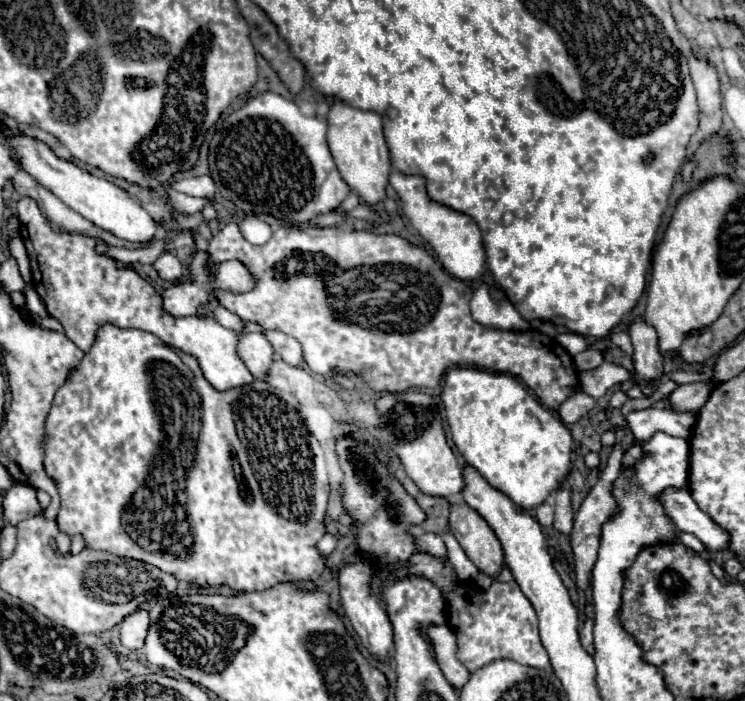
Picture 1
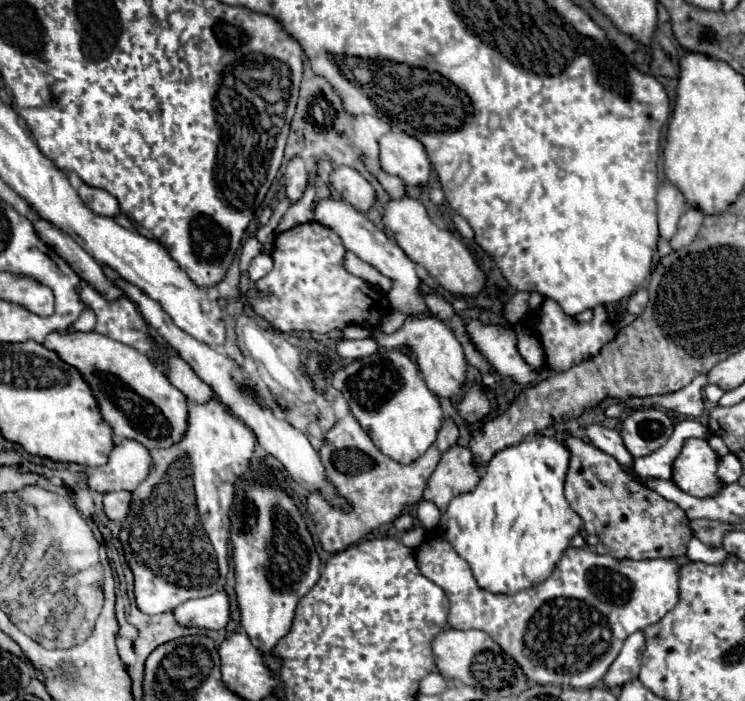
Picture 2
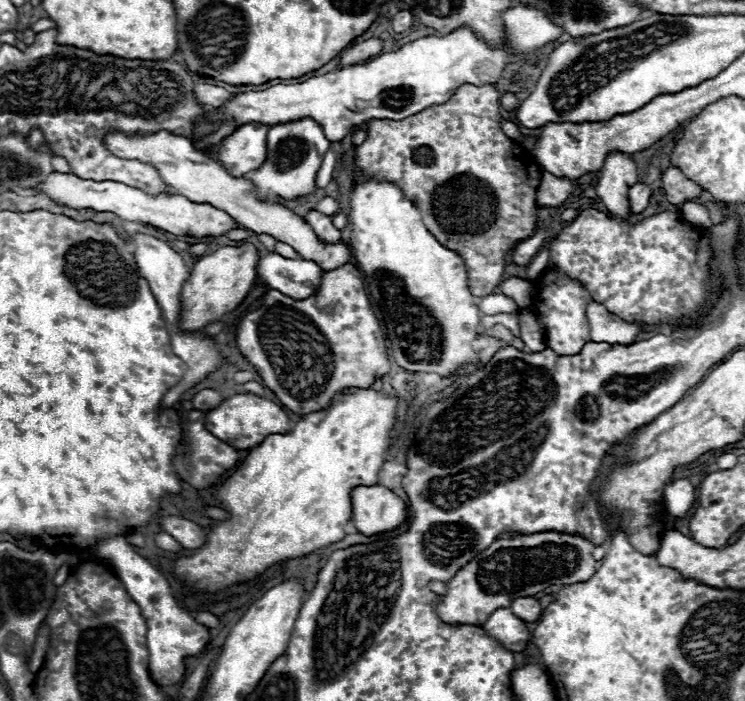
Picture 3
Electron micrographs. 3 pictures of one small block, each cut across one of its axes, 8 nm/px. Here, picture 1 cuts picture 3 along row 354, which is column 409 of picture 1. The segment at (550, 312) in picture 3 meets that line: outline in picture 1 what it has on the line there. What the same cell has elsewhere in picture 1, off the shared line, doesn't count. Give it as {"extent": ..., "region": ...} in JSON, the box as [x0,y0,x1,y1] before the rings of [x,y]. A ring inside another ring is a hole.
{"extent":[396,552,550,670],"region":[[[424,552],[414,554],[406,564],[396,566],[396,574],[420,574],[430,578],[448,600],[448,624],[458,638],[458,658],[470,670],[478,670],[494,660],[516,660],[518,664],[546,670],[550,668],[550,658],[542,648],[538,636],[538,618],[530,600],[522,594],[520,586],[512,582],[494,580],[488,590],[480,590],[470,582],[460,582],[456,578],[450,562],[436,560]]]}

